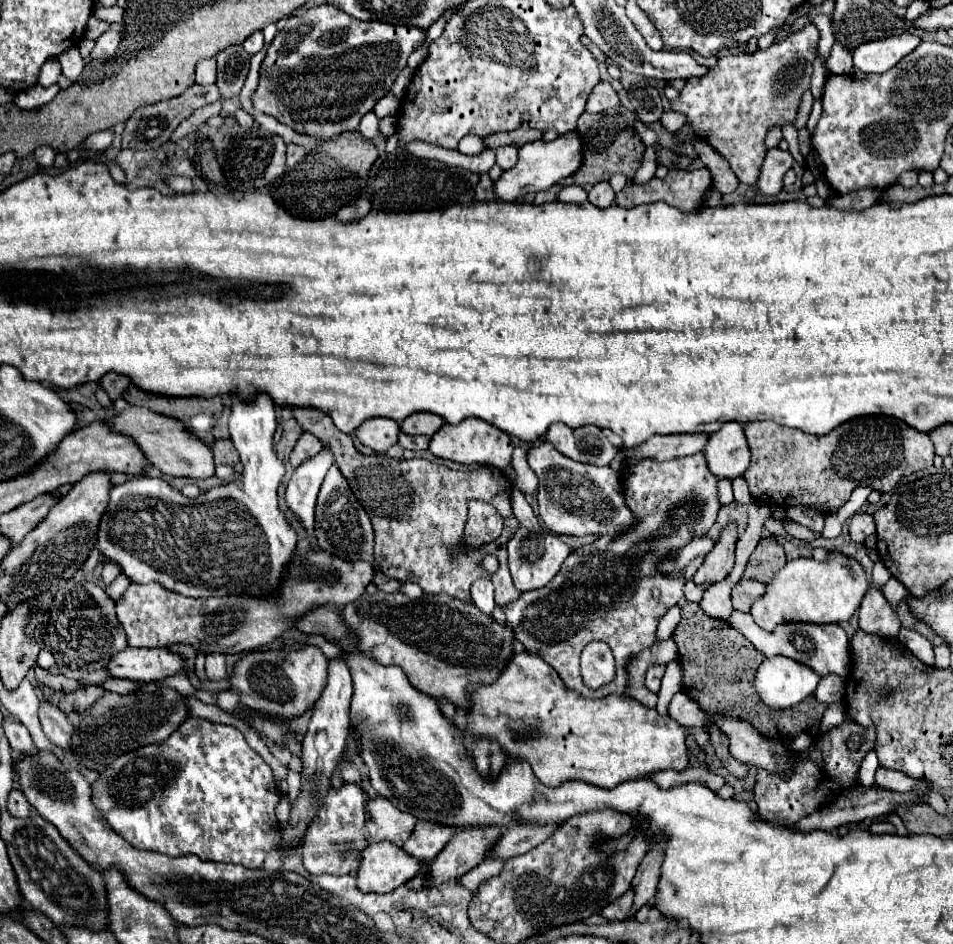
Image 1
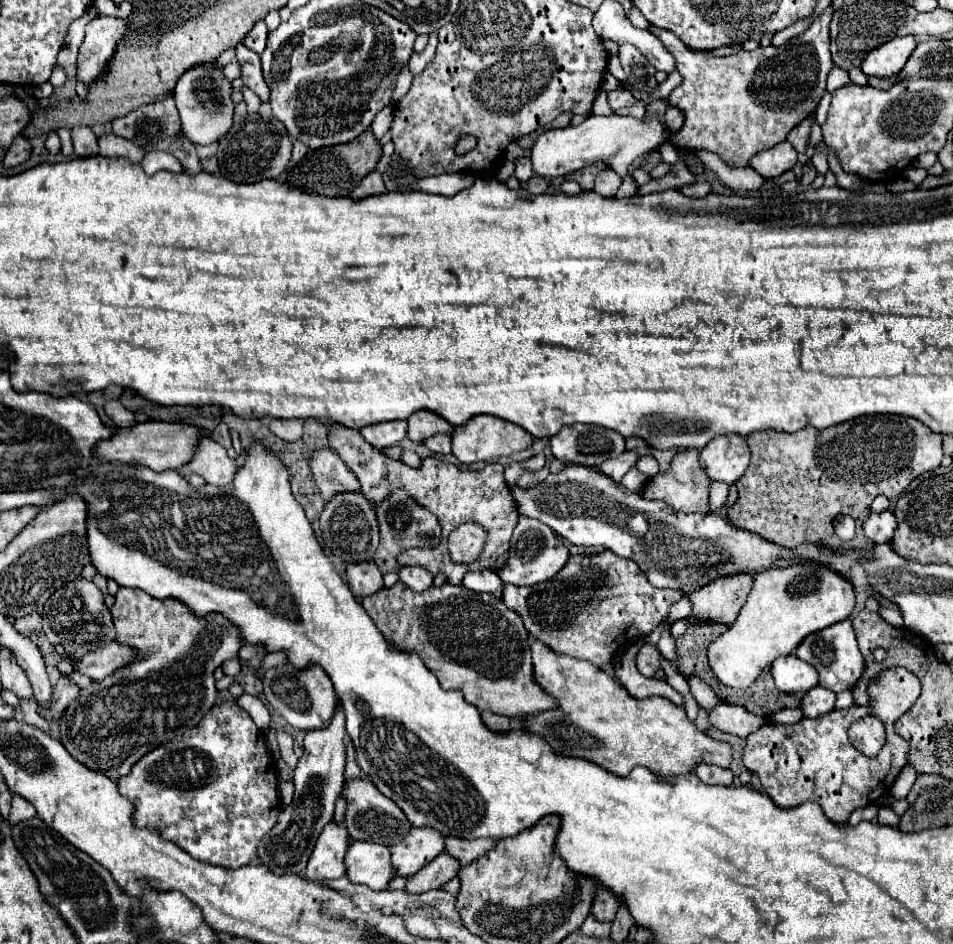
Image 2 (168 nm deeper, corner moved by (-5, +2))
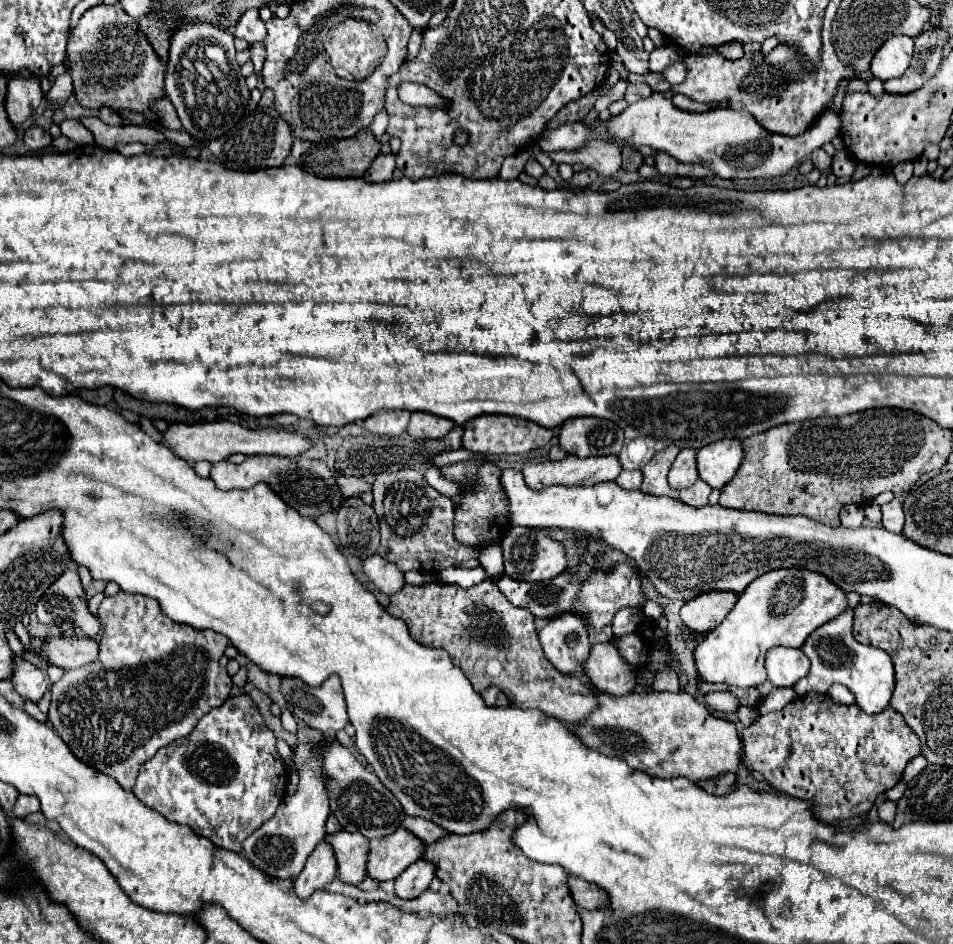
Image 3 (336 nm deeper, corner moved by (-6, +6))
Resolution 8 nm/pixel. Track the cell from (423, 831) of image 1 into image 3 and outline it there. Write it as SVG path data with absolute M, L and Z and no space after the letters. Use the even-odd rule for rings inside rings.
M399 829L383 839L371 839L367 855L367 877L379 883L395 879L421 855L423 841L419 841L407 829Z

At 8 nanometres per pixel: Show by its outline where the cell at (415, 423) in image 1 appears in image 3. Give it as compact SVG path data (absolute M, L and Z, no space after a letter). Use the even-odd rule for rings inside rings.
M411 413L411 421L407 433L415 439L439 439L445 437L455 425L451 419L437 417L431 413Z

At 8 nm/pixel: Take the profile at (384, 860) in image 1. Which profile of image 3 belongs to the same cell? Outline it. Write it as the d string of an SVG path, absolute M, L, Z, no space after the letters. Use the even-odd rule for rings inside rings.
M341 829L333 835L325 835L325 841L333 847L337 859L337 877L343 883L357 885L367 877L365 863L369 853L369 839L359 833L349 833Z

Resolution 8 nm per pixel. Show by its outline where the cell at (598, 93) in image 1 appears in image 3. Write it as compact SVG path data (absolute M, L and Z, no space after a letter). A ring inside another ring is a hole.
M629 83L627 93L625 93L625 101L627 103L637 103L637 101L649 97L651 93L653 91L651 91L651 87L647 83Z

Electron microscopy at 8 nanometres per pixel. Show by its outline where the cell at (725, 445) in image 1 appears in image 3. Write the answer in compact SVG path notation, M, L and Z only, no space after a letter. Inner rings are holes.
M739 439L715 441L709 447L697 451L699 479L703 479L713 489L721 489L733 479L741 461L743 461L743 447Z

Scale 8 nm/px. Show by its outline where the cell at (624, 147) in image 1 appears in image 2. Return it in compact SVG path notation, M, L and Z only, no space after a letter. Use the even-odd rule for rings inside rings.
M592 165L592 167L586 167L586 169L580 169L576 173L570 173L566 179L568 181L576 181L584 191L592 191L594 187L594 179L600 171L604 171L606 165Z

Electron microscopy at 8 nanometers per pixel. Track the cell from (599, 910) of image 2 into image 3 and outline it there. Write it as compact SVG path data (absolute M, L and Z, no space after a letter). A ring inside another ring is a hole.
M569 875L569 891L573 895L573 901L577 907L585 909L597 909L601 905L607 905L607 895L593 883L579 879L575 875Z

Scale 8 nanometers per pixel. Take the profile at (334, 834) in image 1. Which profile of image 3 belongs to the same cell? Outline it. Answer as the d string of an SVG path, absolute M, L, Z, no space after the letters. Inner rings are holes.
M321 841L313 853L307 857L307 863L303 867L303 871L299 873L299 877L293 881L295 893L297 897L311 897L311 893L323 889L327 883L331 883L337 875L337 863L335 863L335 855L329 843Z

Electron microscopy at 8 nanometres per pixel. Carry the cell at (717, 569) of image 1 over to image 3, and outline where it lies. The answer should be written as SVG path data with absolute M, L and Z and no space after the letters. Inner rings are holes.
M703 593L681 607L681 621L695 633L709 633L727 617L735 603L737 595L733 593Z

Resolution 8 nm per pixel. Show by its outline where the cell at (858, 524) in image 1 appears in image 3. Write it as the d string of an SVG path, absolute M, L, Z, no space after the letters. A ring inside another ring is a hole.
M893 499L889 503L885 503L881 507L883 511L883 527L887 531L893 531L893 533L901 533L903 531L903 523L905 523L905 517L903 517L903 507L899 503L899 499Z

